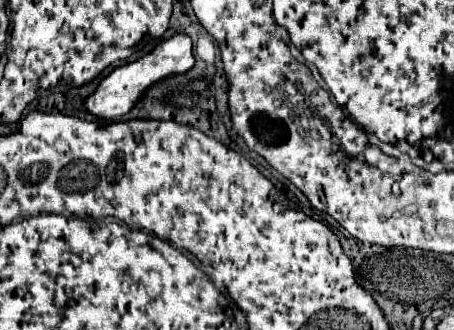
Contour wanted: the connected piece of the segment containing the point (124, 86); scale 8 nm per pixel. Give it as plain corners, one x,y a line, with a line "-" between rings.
175,34
175,36
159,42
155,46
155,50
141,56
139,60
119,66
109,76
105,76
101,80
101,84
97,86
97,90
85,98
85,110
97,118
103,118
103,120
117,120
117,118
125,116
135,106
135,102
141,98
141,94
153,82
157,82
169,74
183,74
193,68
193,62
195,62
195,58
191,52
191,36

